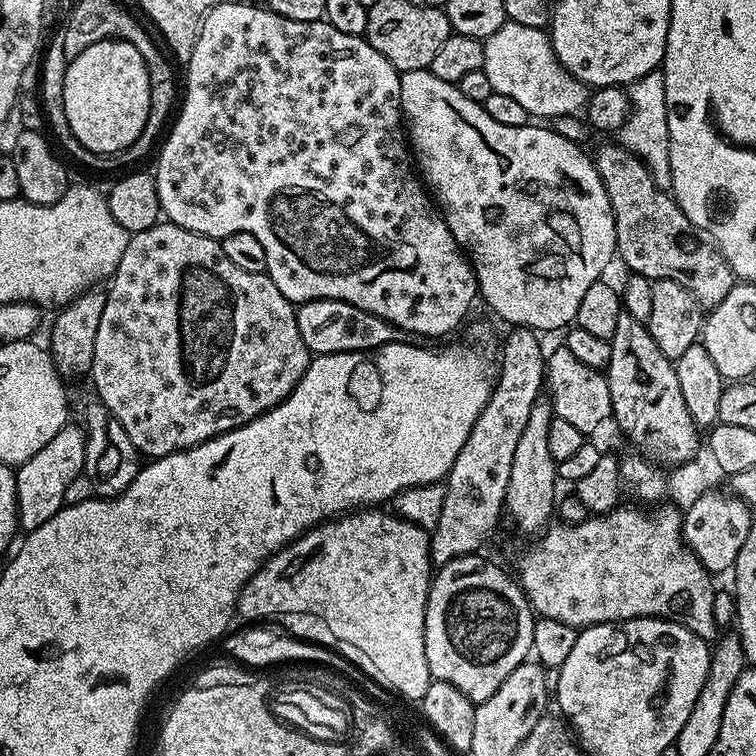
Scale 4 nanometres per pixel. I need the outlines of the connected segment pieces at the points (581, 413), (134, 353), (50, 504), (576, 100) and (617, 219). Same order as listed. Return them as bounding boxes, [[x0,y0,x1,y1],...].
[[544,346,612,434],[90,222,310,458],[15,422,85,533],[482,21,584,120],[594,142,738,309]]

